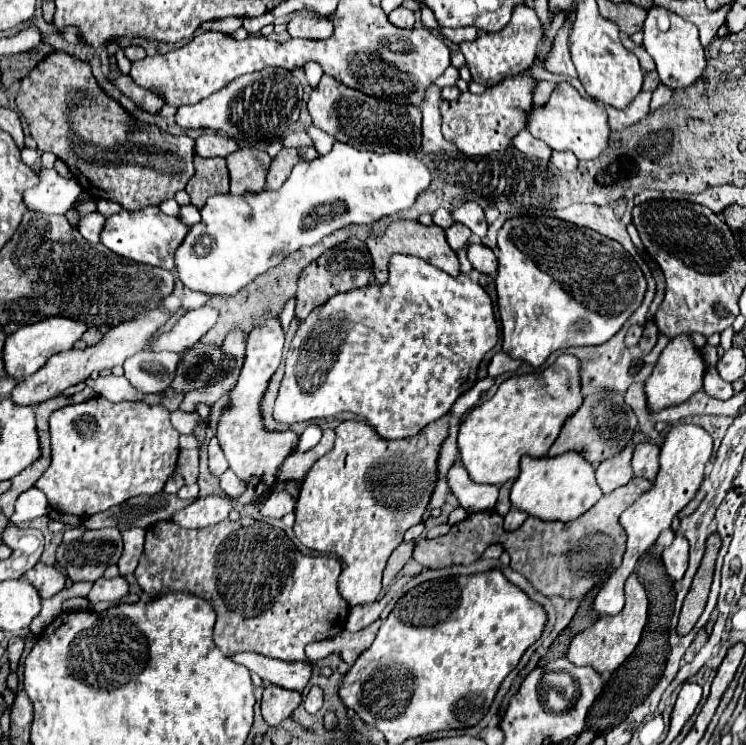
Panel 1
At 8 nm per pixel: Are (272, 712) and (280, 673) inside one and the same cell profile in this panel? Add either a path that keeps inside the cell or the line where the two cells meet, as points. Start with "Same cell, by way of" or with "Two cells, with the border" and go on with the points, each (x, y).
Two cells, with the border (264, 684), (278, 685), (279, 687), (283, 687), (283, 689), (290, 689), (291, 691), (298, 691), (299, 693), (302, 693)

